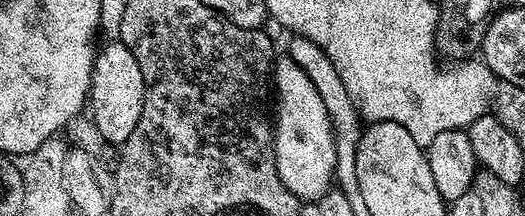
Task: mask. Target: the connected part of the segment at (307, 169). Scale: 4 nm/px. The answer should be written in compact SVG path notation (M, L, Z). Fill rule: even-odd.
M288 54L274 61L272 69L272 127L274 157L280 182L301 200L318 200L331 191L336 177L336 146L328 112L324 108L308 74ZM278 99L278 101L276 101Z

